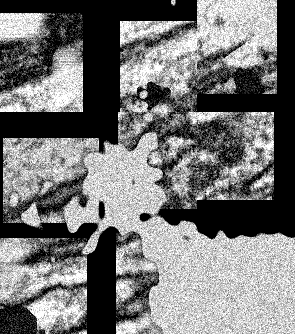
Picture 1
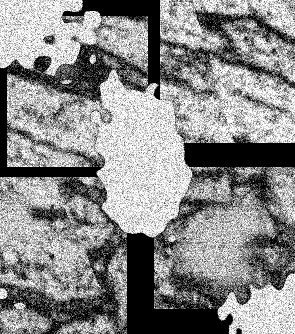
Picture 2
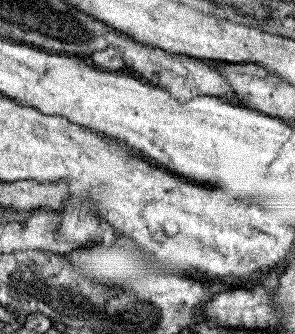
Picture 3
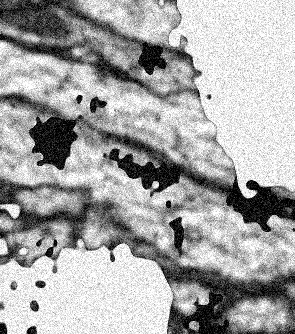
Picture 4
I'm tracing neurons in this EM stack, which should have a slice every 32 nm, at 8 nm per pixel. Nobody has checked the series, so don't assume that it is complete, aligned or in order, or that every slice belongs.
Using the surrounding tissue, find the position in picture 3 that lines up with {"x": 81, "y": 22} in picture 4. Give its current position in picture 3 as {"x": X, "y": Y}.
{"x": 103, "y": 28}

